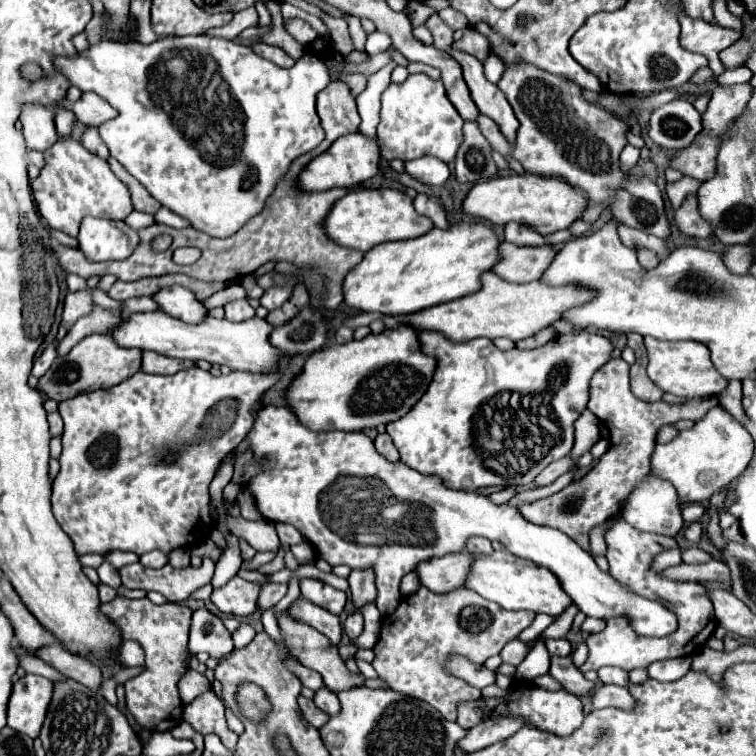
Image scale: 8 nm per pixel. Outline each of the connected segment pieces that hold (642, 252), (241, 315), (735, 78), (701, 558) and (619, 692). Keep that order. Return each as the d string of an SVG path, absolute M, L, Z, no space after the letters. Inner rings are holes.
M636 249L638 253L638 261L644 269L654 269L658 265L658 257L654 257L654 251L646 251L646 249Z
M238 299L238 301L230 301L224 305L226 311L226 319L228 321L244 321L254 317L254 309L250 307L250 303L246 299Z
M742 65L736 69L728 69L718 77L718 83L744 83L750 79L750 71Z
M700 547L682 551L682 561L684 561L684 563L706 563L706 561L710 561L710 559L712 559L712 555L706 553L706 551L700 549Z
M602 685L592 693L592 707L602 709L602 707L622 707L630 709L634 705L630 693L626 687L620 685Z

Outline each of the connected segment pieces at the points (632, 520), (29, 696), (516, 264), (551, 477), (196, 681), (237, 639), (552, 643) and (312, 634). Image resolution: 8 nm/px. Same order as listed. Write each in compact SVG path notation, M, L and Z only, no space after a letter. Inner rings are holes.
M652 471L630 493L626 505L622 507L622 517L624 517L624 521L628 521L632 527L636 527L640 531L660 533L660 535L670 535L670 537L674 537L684 525L676 489L672 487L670 481L656 477Z
M26 675L26 677L18 679L14 683L12 697L8 703L8 727L36 739L42 729L42 721L46 717L46 707L50 705L50 695L52 695L52 683L46 677Z
M514 243L500 245L500 263L494 265L494 273L506 281L514 283L528 283L542 279L544 271L556 257L556 247L544 243L540 247L518 247Z
M566 457L566 459L558 459L558 461L550 463L550 465L548 465L548 467L534 479L534 485L536 485L536 487L544 487L544 485L554 483L562 473L566 473L568 469L572 469L572 465L574 465L574 461L572 461L570 457Z
M188 667L188 671L178 681L178 693L180 693L182 703L194 701L198 695L202 695L208 689L210 689L210 681L202 673L192 671L190 667Z
M240 623L240 627L232 633L232 641L234 641L234 647L244 647L248 645L252 639L254 639L256 631L248 625L248 623Z
M546 639L546 647L550 655L566 657L570 655L570 641L568 639Z
M286 611L278 617L278 623L280 623L280 629L282 629L282 637L284 637L284 643L288 645L290 653L308 669L314 669L322 675L324 679L324 685L334 691L334 693L340 693L340 691L346 691L346 689L352 689L352 687L360 687L364 685L364 677L362 673L350 673L346 669L346 663L342 661L340 653L336 647L330 645L330 641L326 639L326 635L322 635L320 631L314 631L312 627L306 627L298 621L292 621Z

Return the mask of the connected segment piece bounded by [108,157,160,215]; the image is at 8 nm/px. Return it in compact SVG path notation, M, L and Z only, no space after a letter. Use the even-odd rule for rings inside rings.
M110 157L108 163L110 163L110 169L114 171L114 175L128 187L132 203L134 203L134 209L142 211L142 213L152 213L154 215L160 209L160 203L154 197L150 197L150 193L114 157Z

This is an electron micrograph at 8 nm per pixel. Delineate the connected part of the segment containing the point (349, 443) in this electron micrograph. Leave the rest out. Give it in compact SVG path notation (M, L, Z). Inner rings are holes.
M268 405L258 411L258 419L248 439L252 443L254 459L270 459L268 469L260 471L246 483L264 519L294 525L316 549L318 557L328 561L332 567L348 565L352 569L372 569L378 587L376 605L382 615L394 613L402 601L398 589L400 579L414 571L418 563L432 557L442 557L446 553L462 551L470 537L480 535L488 537L490 541L500 541L510 553L522 559L530 559L542 567L548 567L554 575L558 575L564 591L588 617L604 621L612 617L624 617L638 635L646 637L666 637L678 629L678 619L668 607L664 607L660 601L652 601L630 591L610 573L604 573L592 555L566 533L526 521L518 507L508 503L496 505L486 495L448 489L436 475L422 475L406 467L402 461L390 463L380 453L376 453L374 441L364 431L312 431L298 421L292 409Z

